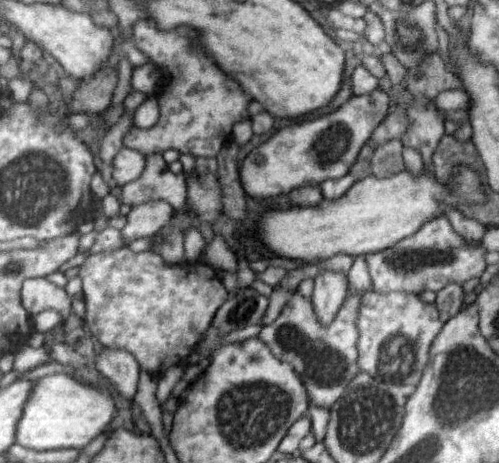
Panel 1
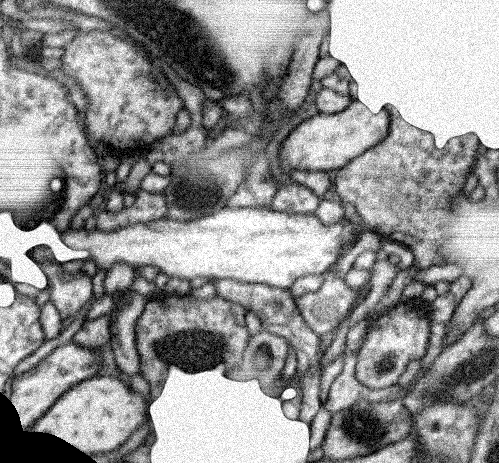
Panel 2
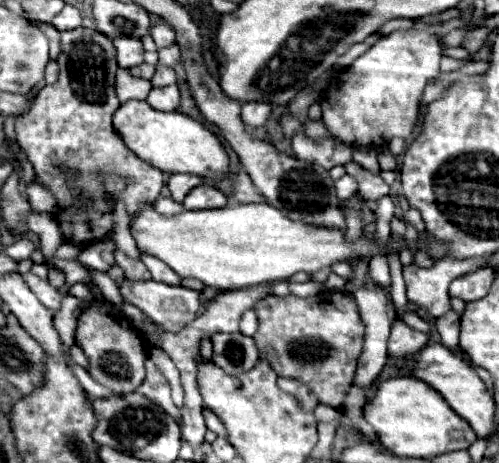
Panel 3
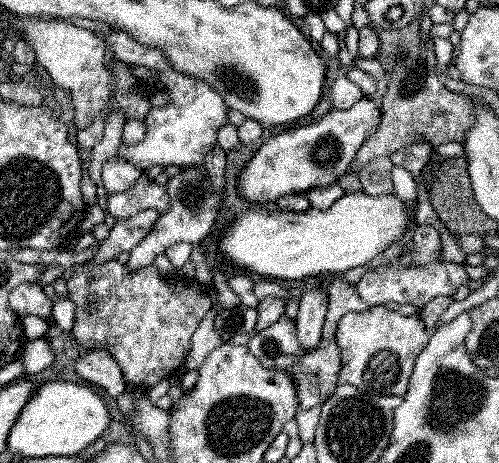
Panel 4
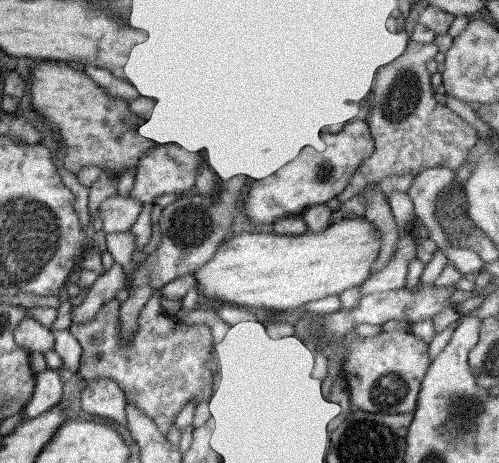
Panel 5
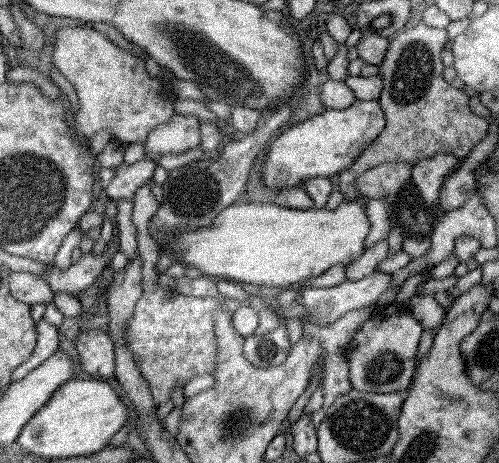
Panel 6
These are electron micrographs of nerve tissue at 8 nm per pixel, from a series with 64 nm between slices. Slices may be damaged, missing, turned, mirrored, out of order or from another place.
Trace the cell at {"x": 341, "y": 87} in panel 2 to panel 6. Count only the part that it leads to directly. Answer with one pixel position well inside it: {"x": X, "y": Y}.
{"x": 337, "y": 68}

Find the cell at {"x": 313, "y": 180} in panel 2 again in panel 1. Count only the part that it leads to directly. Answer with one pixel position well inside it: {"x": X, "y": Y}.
{"x": 333, "y": 188}

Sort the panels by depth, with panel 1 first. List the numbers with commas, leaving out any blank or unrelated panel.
1, 4, 5, 6, 3, 2

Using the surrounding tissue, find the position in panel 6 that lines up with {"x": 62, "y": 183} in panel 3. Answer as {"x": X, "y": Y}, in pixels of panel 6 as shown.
{"x": 436, "y": 183}

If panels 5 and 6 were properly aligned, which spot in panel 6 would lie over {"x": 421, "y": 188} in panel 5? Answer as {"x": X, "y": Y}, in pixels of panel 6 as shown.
{"x": 427, "y": 170}

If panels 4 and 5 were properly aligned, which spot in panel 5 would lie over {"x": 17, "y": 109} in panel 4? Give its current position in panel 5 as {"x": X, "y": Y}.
{"x": 8, "y": 153}

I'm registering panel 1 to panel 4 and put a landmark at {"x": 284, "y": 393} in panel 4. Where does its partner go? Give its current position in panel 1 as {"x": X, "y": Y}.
{"x": 299, "y": 381}

